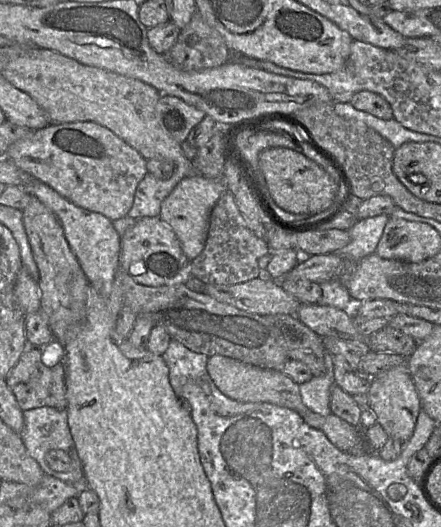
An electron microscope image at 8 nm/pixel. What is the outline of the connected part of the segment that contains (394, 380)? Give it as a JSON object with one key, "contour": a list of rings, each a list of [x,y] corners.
{"contour":[[[406,365],[393,367],[373,378],[367,393],[368,407],[375,413],[377,423],[388,436],[405,444],[413,434],[421,403]]]}

